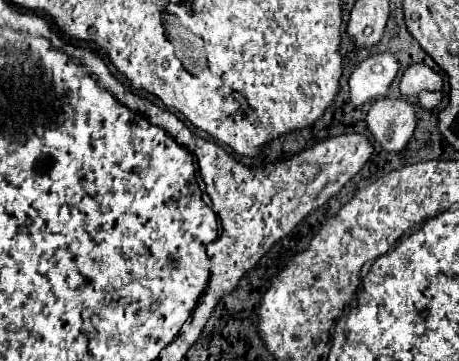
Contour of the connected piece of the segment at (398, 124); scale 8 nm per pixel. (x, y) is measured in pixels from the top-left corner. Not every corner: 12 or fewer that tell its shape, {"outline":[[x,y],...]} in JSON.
{"outline":[[377,99],[365,121],[383,149],[413,137],[415,109]]}

